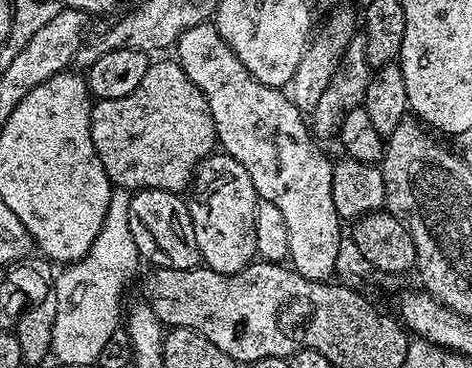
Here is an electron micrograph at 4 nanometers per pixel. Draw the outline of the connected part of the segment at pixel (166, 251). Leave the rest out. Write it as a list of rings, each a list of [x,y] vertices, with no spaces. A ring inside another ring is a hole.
[[[163,189],[134,190],[129,201],[129,214],[134,222],[133,236],[138,252],[145,253],[149,243],[145,240],[145,231],[153,238],[157,251],[164,262],[175,269],[191,269],[201,263],[199,245],[195,245],[195,225],[191,225],[189,204],[178,192]]]

